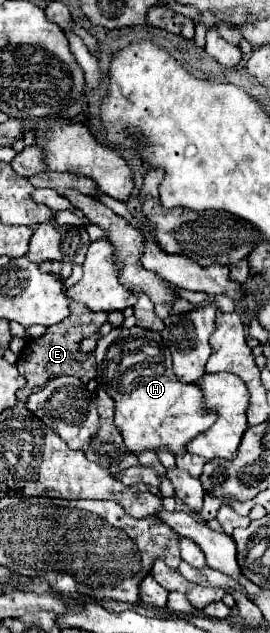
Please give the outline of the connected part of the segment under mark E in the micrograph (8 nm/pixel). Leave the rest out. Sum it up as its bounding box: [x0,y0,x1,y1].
[16,301,108,403]

